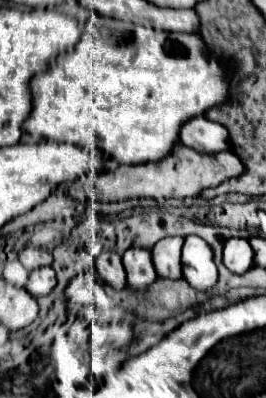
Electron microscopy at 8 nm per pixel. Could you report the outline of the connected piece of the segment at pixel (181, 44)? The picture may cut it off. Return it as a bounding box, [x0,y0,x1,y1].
[25,16,235,164]

